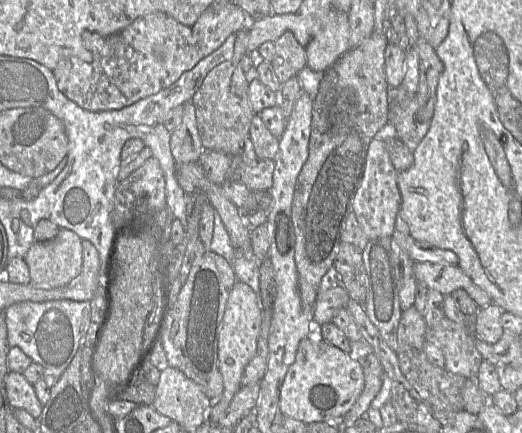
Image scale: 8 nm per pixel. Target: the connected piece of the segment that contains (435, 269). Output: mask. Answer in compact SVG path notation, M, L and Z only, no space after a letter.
M414 262L413 272L417 281L424 282L429 289L437 290L443 295L449 295L456 289L464 289L479 308L492 303L490 296L458 265Z

